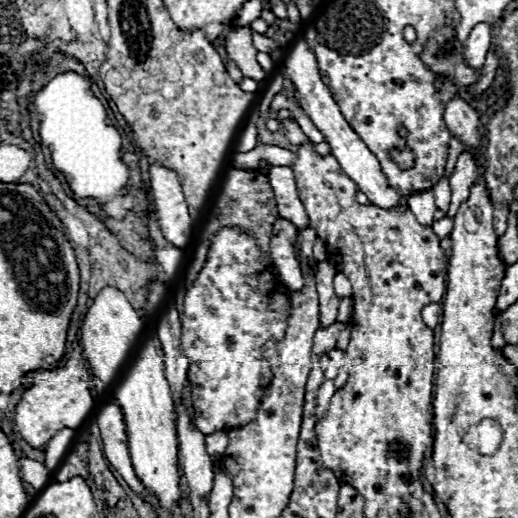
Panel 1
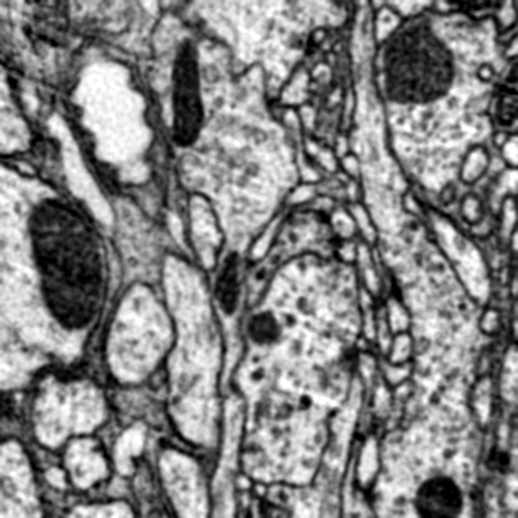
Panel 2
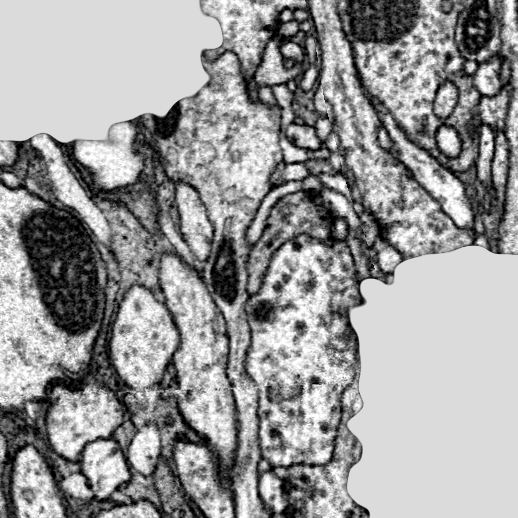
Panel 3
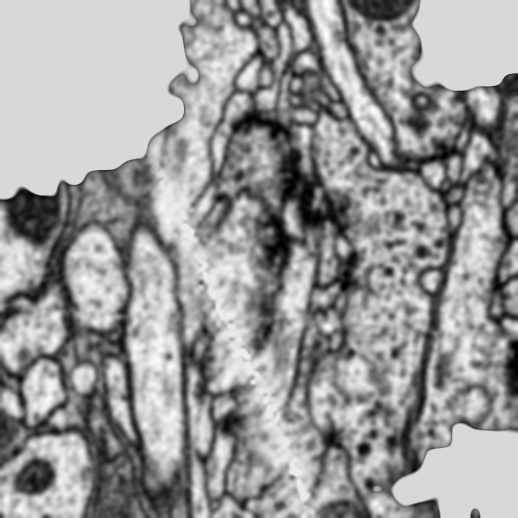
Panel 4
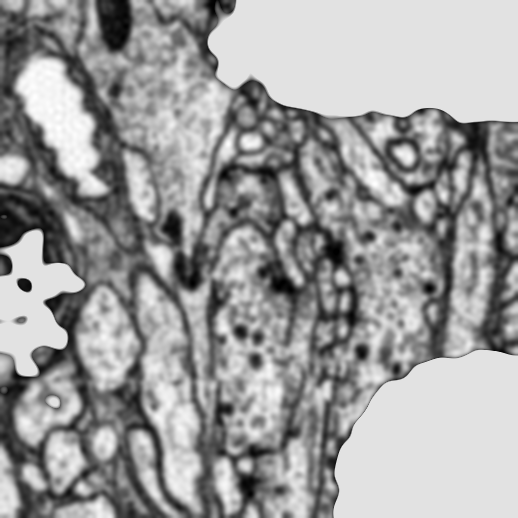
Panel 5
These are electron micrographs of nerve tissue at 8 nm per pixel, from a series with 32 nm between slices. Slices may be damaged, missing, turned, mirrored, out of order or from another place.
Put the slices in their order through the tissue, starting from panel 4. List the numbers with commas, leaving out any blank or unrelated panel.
4, 1, 5, 3, 2

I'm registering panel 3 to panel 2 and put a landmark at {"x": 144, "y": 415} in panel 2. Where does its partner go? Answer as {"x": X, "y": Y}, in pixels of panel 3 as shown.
{"x": 157, "y": 413}

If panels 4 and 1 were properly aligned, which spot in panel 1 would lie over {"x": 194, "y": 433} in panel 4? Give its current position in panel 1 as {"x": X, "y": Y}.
{"x": 191, "y": 469}

